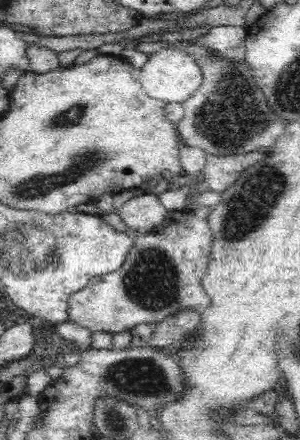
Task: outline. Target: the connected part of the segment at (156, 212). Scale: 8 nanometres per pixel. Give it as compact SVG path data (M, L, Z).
M144 193L124 203L117 214L134 232L150 231L152 227L164 223L167 213L158 195Z

